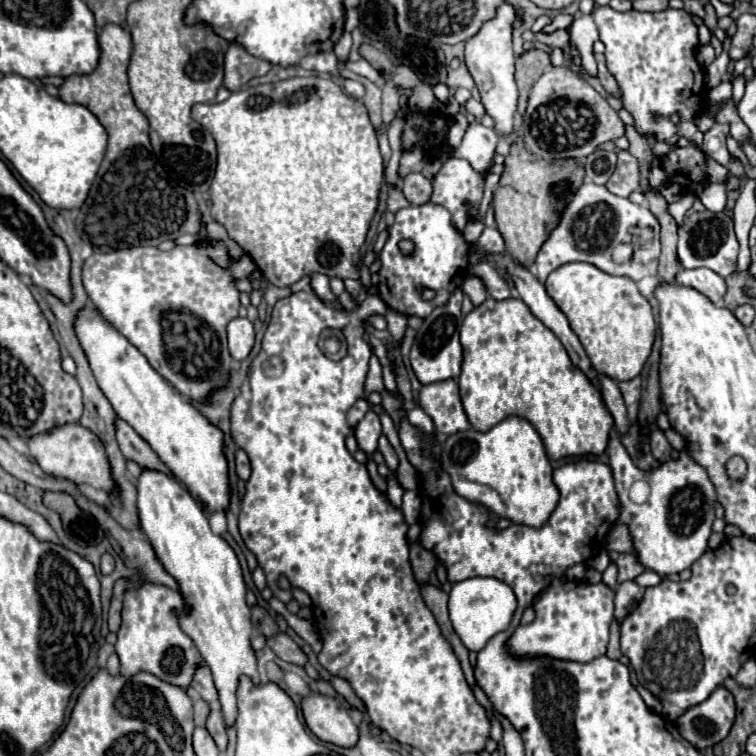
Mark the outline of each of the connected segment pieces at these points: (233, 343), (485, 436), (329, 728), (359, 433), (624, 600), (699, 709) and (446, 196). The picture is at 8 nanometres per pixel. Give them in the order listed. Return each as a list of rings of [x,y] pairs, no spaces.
[[[234,318],[232,322],[228,322],[226,326],[226,332],[228,332],[228,350],[230,350],[230,356],[240,362],[244,360],[252,346],[254,346],[254,326],[248,318]]]
[[[508,416],[488,432],[466,430],[452,436],[442,436],[442,466],[450,474],[456,494],[470,502],[486,506],[494,514],[504,516],[514,524],[540,528],[548,520],[548,514],[552,514],[552,510],[556,508],[560,496],[552,482],[552,466],[548,462],[544,444],[534,426],[520,416]]]
[[[308,694],[302,698],[302,714],[308,728],[324,742],[338,746],[354,746],[358,740],[358,726],[348,716],[348,710],[330,696]]]
[[[368,410],[368,414],[362,418],[362,422],[354,428],[354,436],[358,440],[360,450],[364,450],[368,456],[378,448],[378,438],[380,438],[382,426],[380,418],[374,410]]]
[[[634,580],[622,582],[616,590],[616,614],[614,614],[614,618],[618,622],[622,622],[632,610],[636,610],[642,596],[644,596],[644,588],[638,586]]]
[[[718,686],[704,702],[686,710],[676,724],[680,734],[698,750],[718,744],[724,740],[734,724],[736,718],[736,704],[732,694]]]
[[[448,158],[444,162],[444,166],[440,168],[440,172],[436,174],[434,178],[434,192],[432,192],[432,202],[434,204],[440,204],[444,208],[450,210],[452,214],[452,220],[454,220],[454,226],[458,230],[464,230],[464,226],[468,224],[470,216],[478,210],[478,204],[482,200],[482,194],[484,194],[484,176],[476,170],[472,170],[470,162],[468,160],[460,160],[460,158]]]

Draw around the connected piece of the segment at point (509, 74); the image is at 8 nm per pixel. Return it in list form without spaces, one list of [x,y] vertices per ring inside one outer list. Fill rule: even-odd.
[[[502,4],[498,8],[496,18],[488,20],[480,32],[466,42],[466,66],[476,82],[476,88],[482,98],[482,106],[488,116],[494,120],[494,130],[500,136],[508,136],[514,130],[514,112],[518,102],[518,90],[514,82],[514,62],[516,56],[512,52],[512,22],[514,10],[510,4]]]

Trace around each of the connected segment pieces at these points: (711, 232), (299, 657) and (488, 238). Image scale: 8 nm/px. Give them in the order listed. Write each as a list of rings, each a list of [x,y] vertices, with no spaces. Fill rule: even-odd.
[[[692,212],[684,218],[678,226],[678,260],[682,268],[710,268],[722,278],[736,270],[736,256],[738,256],[738,240],[734,234],[734,222],[724,212]]]
[[[278,634],[274,638],[268,638],[268,646],[286,662],[292,662],[292,664],[298,664],[298,666],[306,666],[308,658],[306,654],[302,652],[302,648],[288,636],[288,634]]]
[[[484,228],[478,246],[490,254],[502,254],[504,252],[504,238],[496,228]]]

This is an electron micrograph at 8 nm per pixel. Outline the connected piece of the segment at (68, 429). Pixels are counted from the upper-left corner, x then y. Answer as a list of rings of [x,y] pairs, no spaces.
[[[80,424],[56,426],[44,434],[36,434],[36,438],[26,438],[26,444],[30,448],[30,454],[34,456],[34,460],[46,474],[68,478],[76,484],[86,482],[86,484],[92,484],[92,486],[112,494],[114,480],[110,476],[110,464],[108,464],[104,446],[96,438],[96,434],[92,434],[88,428],[84,428]]]

